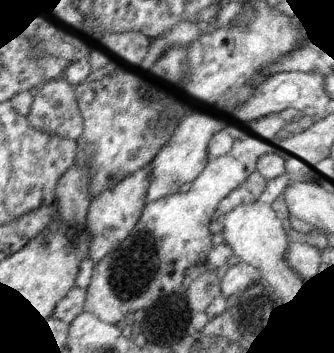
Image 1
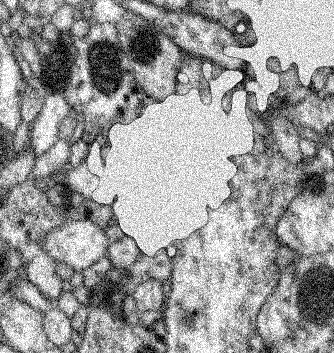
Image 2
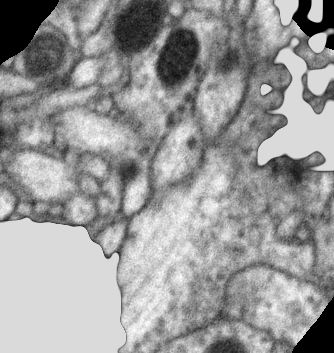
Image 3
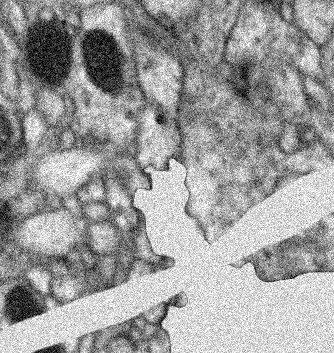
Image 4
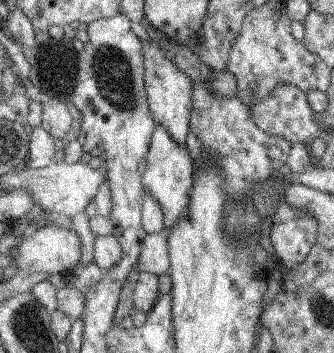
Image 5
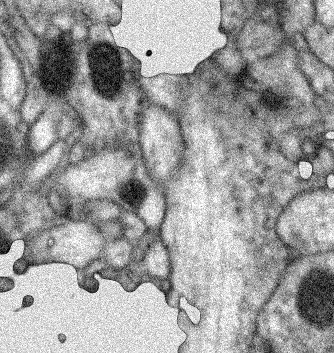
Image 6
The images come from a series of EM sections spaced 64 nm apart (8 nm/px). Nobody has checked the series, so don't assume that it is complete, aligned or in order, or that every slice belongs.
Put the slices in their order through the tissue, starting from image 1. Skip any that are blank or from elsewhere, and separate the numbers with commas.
1, 5, 4, 3, 6, 2

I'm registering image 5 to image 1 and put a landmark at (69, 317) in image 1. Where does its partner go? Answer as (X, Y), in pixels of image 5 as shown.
(124, 0)

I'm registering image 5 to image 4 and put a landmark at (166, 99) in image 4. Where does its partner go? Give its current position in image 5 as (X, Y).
(174, 113)

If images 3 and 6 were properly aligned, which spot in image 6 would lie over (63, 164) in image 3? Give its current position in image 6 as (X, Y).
(74, 225)

